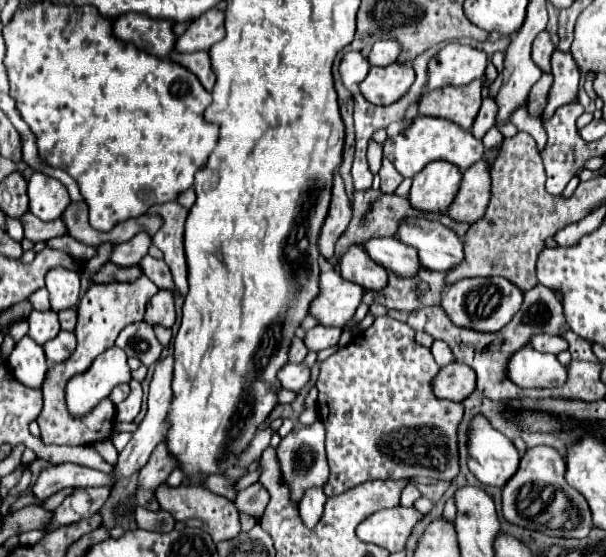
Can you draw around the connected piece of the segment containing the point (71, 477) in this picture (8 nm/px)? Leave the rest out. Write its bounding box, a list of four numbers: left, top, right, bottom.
[33,463,109,499]

